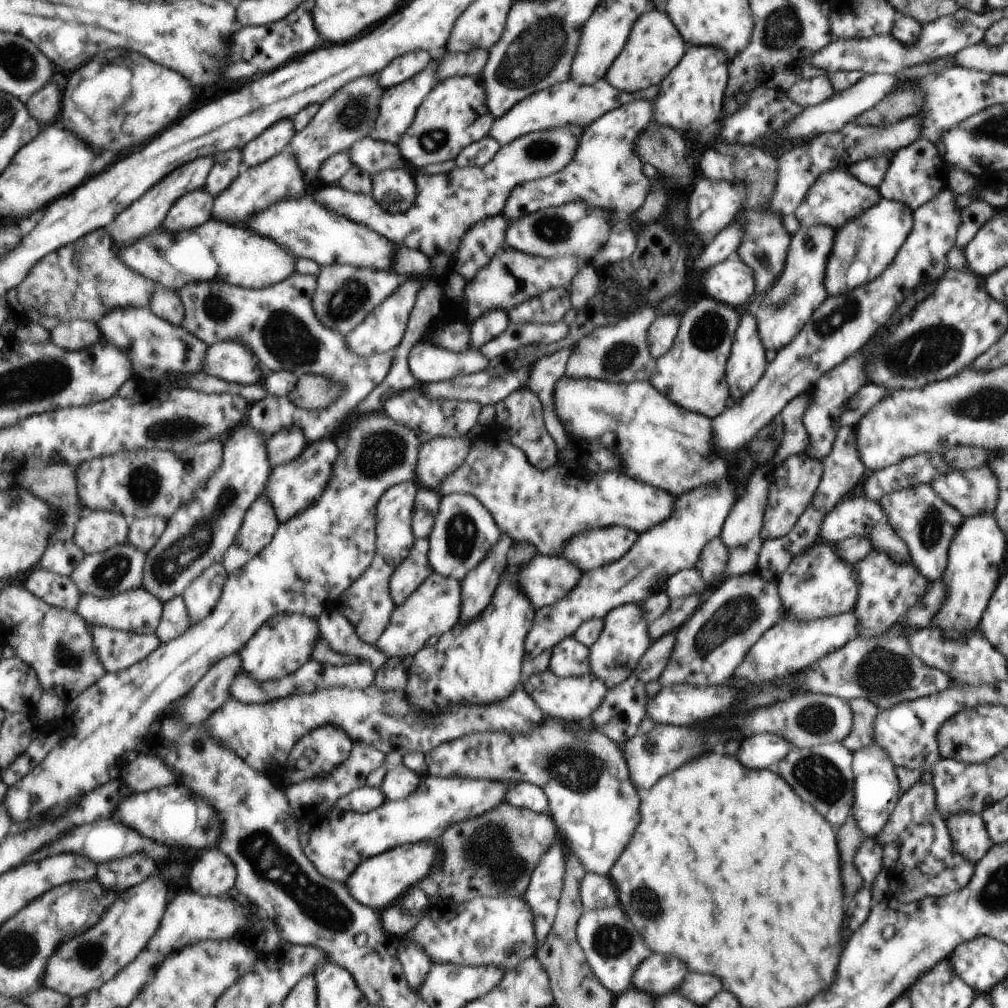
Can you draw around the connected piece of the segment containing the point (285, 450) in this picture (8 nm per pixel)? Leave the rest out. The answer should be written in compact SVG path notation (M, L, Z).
M295 425L280 430L275 436L267 440L269 460L272 468L280 467L299 458L308 447L309 442Z

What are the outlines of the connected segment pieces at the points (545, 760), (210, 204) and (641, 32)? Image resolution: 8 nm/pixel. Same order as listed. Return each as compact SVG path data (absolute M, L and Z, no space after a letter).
M549 715L542 718L539 724L520 733L483 731L457 738L457 742L444 742L431 752L424 753L427 774L441 778L489 778L490 781L497 780L497 783L524 782L538 786L546 796L549 812L553 818L557 818L557 826L561 826L564 844L578 856L586 872L605 876L625 844L631 840L631 834L639 822L637 792L627 776L627 760L623 758L618 745L600 731L581 732L573 721L565 722Z
M205 188L181 197L164 220L162 228L169 233L180 233L199 228L214 214L216 198Z
M654 8L643 13L633 23L621 52L612 60L604 78L618 91L644 94L647 88L659 86L679 64L686 51L683 48L683 41L680 31L665 12L659 12Z

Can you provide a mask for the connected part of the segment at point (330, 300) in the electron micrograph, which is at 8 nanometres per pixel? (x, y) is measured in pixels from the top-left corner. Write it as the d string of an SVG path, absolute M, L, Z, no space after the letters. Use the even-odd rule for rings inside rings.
M327 265L322 267L318 277L318 287L313 295L314 307L319 318L333 330L341 331L345 336L360 324L361 321L371 313L385 297L389 297L401 283L404 283L411 275L397 274L395 271L373 270L365 267L354 267L353 265Z

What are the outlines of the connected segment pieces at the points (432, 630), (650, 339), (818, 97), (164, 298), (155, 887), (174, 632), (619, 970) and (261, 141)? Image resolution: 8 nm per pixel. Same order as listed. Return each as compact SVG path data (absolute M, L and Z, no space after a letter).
M431 573L404 601L393 614L393 626L381 633L373 645L393 659L411 657L423 647L429 636L447 633L461 618L460 581Z
M659 314L647 329L646 343L650 355L658 359L671 348L673 339L678 331L680 316L678 314Z
M817 76L809 80L798 78L797 82L785 91L787 98L803 108L819 105L833 93L833 87L825 76Z
M161 283L156 284L150 308L159 318L177 326L181 325L186 317L186 308L180 292L164 287Z
M159 874L151 875L125 891L95 926L65 940L49 959L42 986L69 995L72 999L85 997L92 990L99 990L106 982L112 981L131 964L157 934L173 897L161 878Z
M177 597L164 606L161 624L156 635L163 643L170 643L183 636L190 627L190 616L183 597Z
M619 905L600 909L583 909L583 916L577 922L576 934L593 974L613 996L631 987L633 971L652 953Z
M286 119L276 123L241 150L245 168L259 166L283 153L289 148L296 134L296 124L293 120Z

